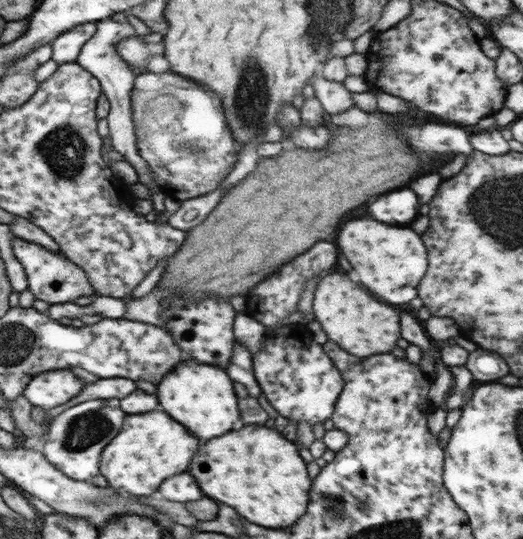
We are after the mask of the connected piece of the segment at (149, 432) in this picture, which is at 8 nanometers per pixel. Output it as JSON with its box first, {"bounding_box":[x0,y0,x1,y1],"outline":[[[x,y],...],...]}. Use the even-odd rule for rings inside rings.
{"bounding_box":[102,411,198,495],"outline":[[[152,411],[144,415],[130,415],[122,433],[102,453],[102,475],[112,487],[126,489],[134,495],[152,495],[160,485],[176,475],[188,471],[198,451],[198,439],[178,421],[164,411]]]}

